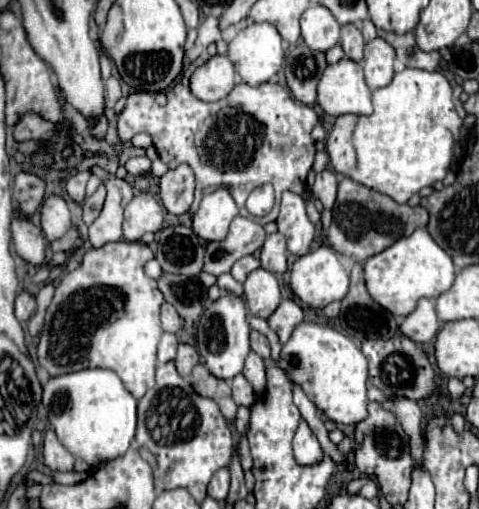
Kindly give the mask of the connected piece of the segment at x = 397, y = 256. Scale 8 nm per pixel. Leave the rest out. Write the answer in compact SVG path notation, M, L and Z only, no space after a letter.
M417 228L411 236L397 240L393 246L365 262L367 290L375 302L387 308L393 316L407 316L417 306L419 298L437 298L447 292L455 280L451 256L429 236L425 228Z

